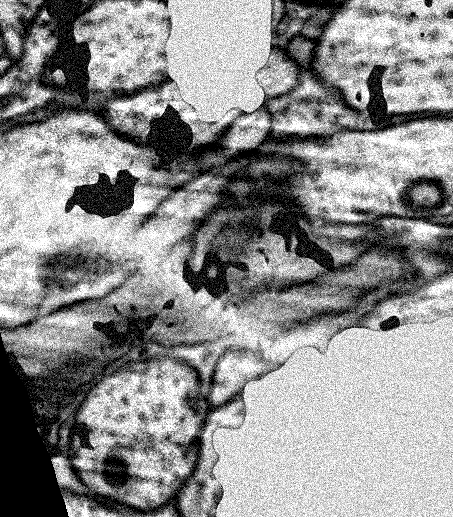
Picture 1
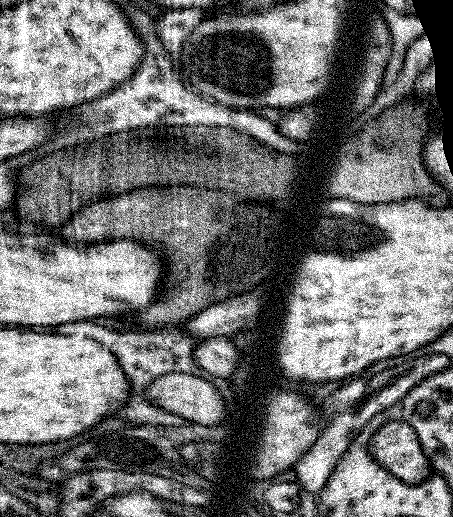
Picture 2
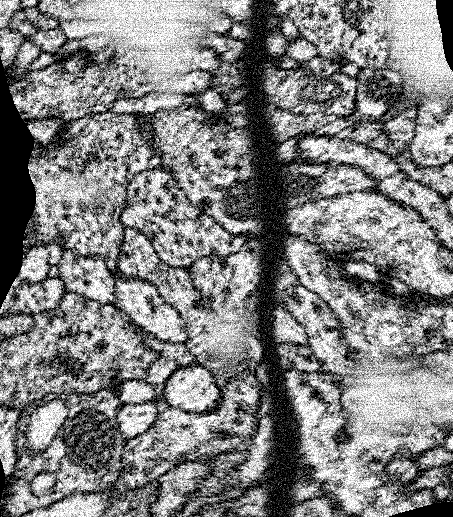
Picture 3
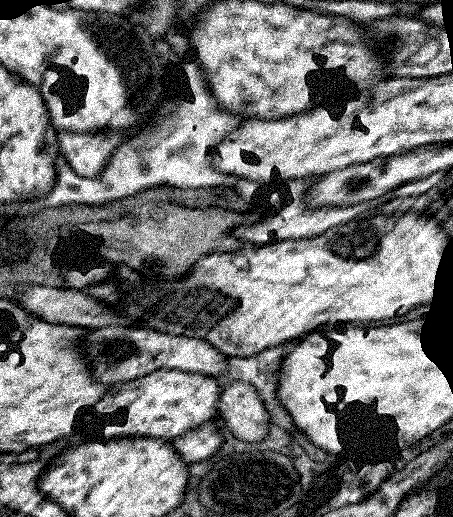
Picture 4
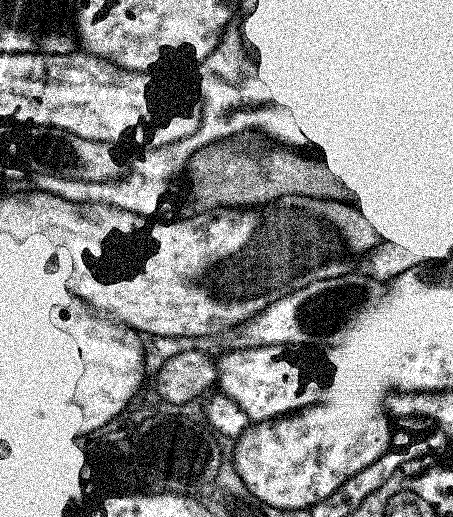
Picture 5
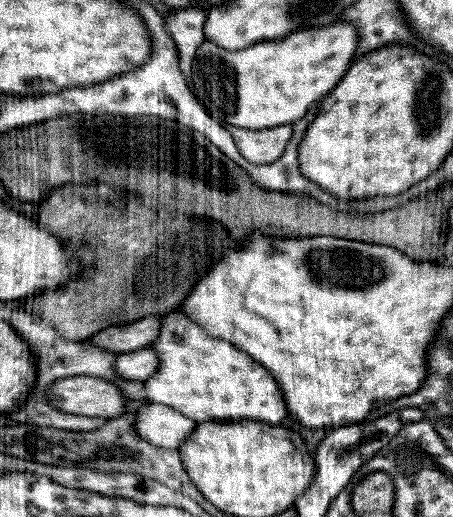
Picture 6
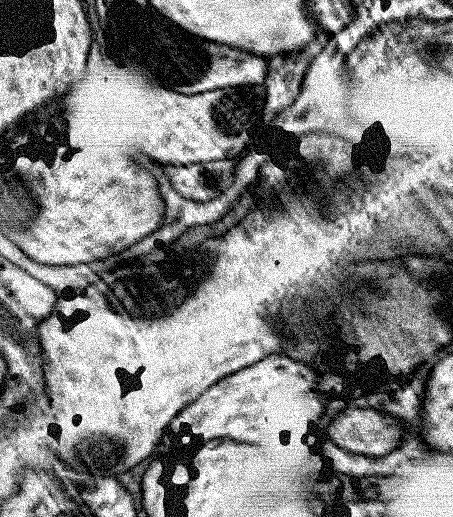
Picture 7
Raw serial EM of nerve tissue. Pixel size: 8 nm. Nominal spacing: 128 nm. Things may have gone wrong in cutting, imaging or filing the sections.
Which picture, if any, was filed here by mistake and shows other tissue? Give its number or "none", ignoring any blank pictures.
3

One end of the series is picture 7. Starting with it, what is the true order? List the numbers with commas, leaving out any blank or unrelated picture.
7, 6, 2, 1, 4, 5

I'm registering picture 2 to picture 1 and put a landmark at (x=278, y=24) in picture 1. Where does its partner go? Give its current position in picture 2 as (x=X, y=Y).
(x=207, y=438)

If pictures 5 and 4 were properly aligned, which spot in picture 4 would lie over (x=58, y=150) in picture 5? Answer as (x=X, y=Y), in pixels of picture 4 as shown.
(x=338, y=185)

